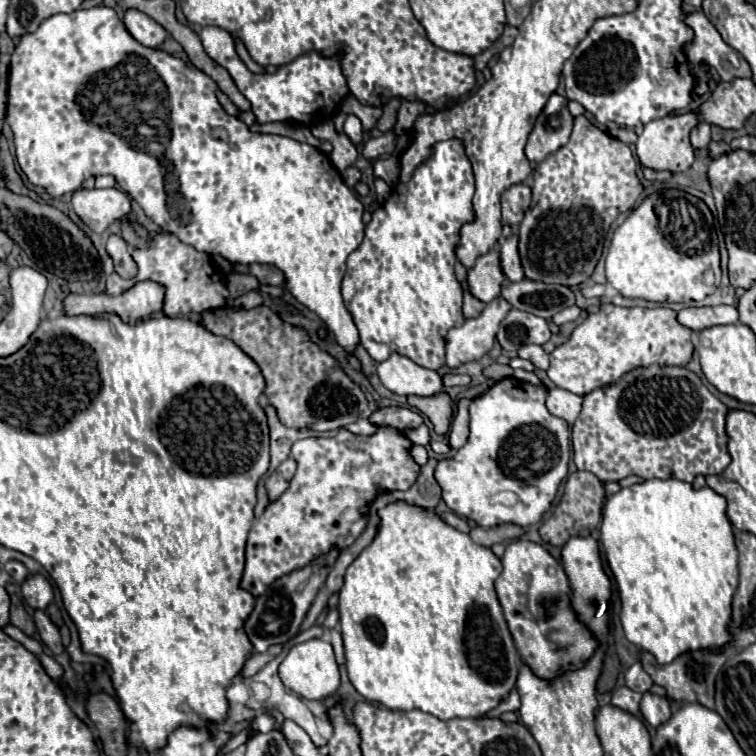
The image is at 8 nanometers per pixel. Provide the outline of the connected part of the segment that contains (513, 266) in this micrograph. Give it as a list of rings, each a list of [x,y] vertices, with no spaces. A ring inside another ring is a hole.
[[[512,234],[506,238],[506,242],[500,248],[500,262],[502,270],[508,280],[520,282],[524,280],[524,268],[520,264],[520,254],[518,254],[518,236]]]

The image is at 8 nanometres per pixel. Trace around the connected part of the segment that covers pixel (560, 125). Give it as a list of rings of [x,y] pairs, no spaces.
[[[554,92],[546,102],[544,110],[540,112],[532,134],[528,136],[528,144],[526,144],[528,160],[538,164],[548,154],[562,148],[570,138],[572,122],[574,118],[568,110],[566,96],[560,96]]]

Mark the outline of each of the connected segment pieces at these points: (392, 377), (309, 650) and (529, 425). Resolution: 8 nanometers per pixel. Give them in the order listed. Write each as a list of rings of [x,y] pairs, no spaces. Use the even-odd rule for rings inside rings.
[[[392,352],[388,360],[378,364],[380,382],[394,394],[432,396],[444,390],[438,372],[414,364],[410,358]]]
[[[306,640],[302,644],[294,644],[288,650],[286,658],[282,660],[282,664],[278,668],[278,676],[286,688],[290,688],[292,692],[296,692],[298,696],[308,698],[308,700],[322,700],[322,698],[334,694],[336,688],[340,686],[340,672],[338,672],[332,644],[328,644],[324,640]]]
[[[504,378],[500,380],[498,384],[494,384],[486,394],[478,396],[472,400],[470,404],[470,438],[468,442],[452,456],[452,458],[446,458],[446,460],[440,460],[438,462],[438,468],[436,468],[436,480],[438,484],[442,486],[442,500],[448,504],[450,510],[454,510],[458,516],[464,516],[468,520],[474,520],[478,526],[498,526],[498,524],[518,524],[518,526],[530,526],[530,524],[538,524],[544,516],[544,512],[548,512],[556,492],[558,492],[558,486],[560,482],[566,478],[568,474],[568,460],[570,460],[570,428],[568,424],[562,420],[562,418],[556,418],[552,414],[548,414],[546,406],[544,406],[544,398],[546,398],[546,392],[540,390],[538,386],[532,386],[528,382],[522,382],[522,380],[516,380],[516,378]],[[502,490],[512,490],[518,494],[518,504],[508,508],[508,506],[496,506],[496,504],[490,504],[490,498],[496,494],[496,492],[502,492]]]

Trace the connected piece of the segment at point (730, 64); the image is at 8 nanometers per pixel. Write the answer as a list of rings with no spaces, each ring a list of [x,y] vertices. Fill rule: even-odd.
[[[702,12],[688,14],[686,22],[694,30],[694,40],[686,48],[688,60],[692,64],[708,62],[714,70],[718,70],[724,82],[730,82],[732,76],[742,76],[742,78],[752,76],[752,70],[744,60],[744,56],[722,40],[716,26]]]

